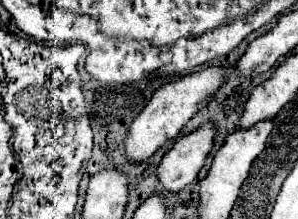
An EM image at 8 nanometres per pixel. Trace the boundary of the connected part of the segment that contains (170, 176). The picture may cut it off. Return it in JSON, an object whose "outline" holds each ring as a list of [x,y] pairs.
{"outline":[[[206,124],[174,142],[158,166],[158,192],[174,194],[192,184],[214,144],[214,126]]]}

